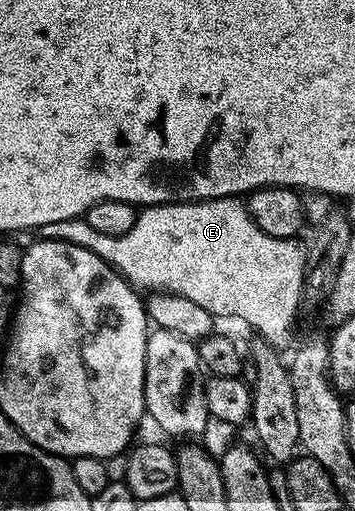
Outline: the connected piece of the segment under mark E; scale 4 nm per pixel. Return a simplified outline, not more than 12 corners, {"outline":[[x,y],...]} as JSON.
{"outline":[[234,195],[47,221],[139,291],[289,343],[307,250]]}

